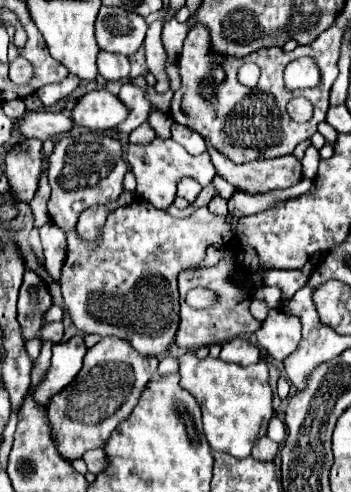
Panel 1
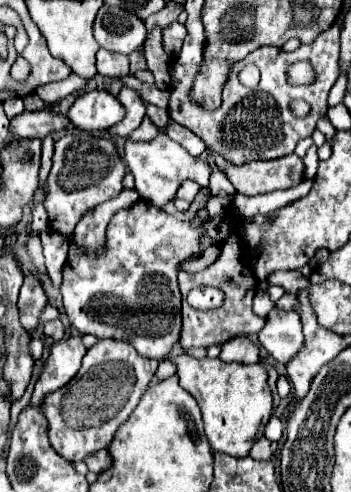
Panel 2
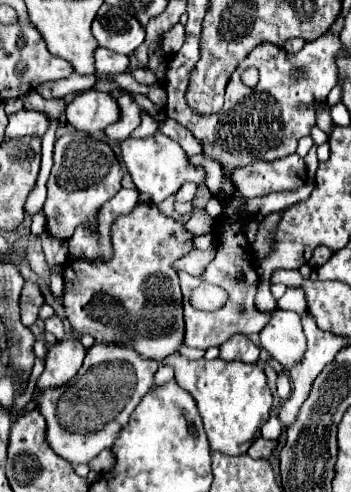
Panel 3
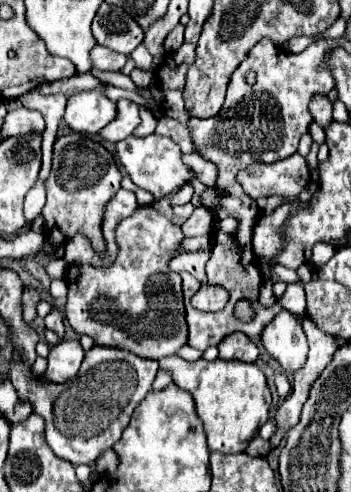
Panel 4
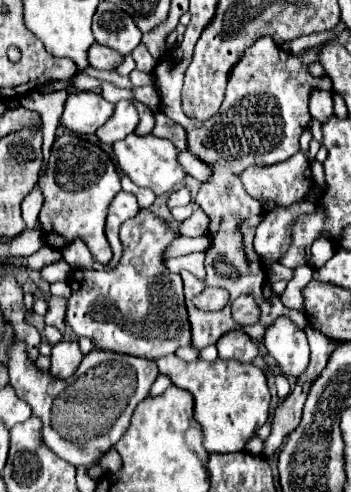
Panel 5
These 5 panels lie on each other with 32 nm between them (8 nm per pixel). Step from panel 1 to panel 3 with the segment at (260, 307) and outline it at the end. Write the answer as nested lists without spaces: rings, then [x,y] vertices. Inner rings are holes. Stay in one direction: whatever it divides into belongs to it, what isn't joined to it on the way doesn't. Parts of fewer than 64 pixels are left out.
[[[264,284],[264,290],[258,285],[257,294],[255,297],[255,305],[259,310],[271,311],[277,306],[276,299],[272,296],[270,288],[272,284]]]

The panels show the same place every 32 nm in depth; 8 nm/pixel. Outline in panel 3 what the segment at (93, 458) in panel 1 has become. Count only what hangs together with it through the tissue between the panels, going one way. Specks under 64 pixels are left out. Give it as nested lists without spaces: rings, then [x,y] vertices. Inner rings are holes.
[[[104,450],[104,452],[100,452],[100,456],[96,456],[88,466],[90,466],[94,472],[102,474],[102,472],[110,472],[110,470],[114,468],[114,462],[116,462],[116,458],[112,456],[112,452],[110,452],[110,450]]]

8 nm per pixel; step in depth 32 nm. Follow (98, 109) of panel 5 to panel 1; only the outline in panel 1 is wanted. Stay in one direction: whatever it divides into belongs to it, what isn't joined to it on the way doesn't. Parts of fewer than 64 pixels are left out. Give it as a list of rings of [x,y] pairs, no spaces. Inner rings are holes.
[[[94,90],[78,98],[70,112],[76,126],[84,126],[94,132],[104,132],[116,128],[128,116],[128,108],[118,100],[118,96],[108,90]]]

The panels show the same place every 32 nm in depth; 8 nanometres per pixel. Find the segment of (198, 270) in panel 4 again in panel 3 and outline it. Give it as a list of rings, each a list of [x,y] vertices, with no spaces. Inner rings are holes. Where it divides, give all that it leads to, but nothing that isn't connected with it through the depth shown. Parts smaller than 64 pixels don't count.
[[[208,248],[208,250],[192,250],[186,256],[182,256],[180,260],[176,260],[174,262],[174,268],[176,268],[176,272],[186,270],[192,276],[200,276],[202,270],[204,270],[204,266],[212,258],[214,258],[214,248]]]

